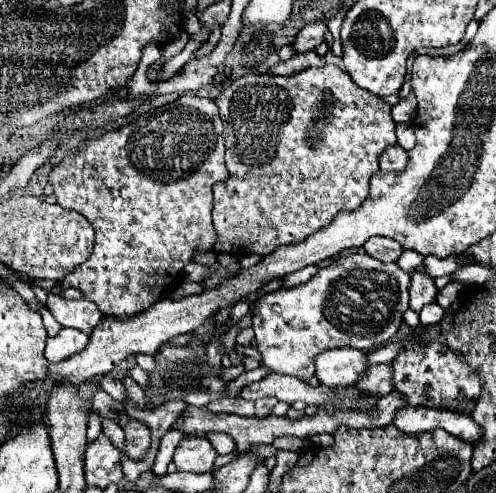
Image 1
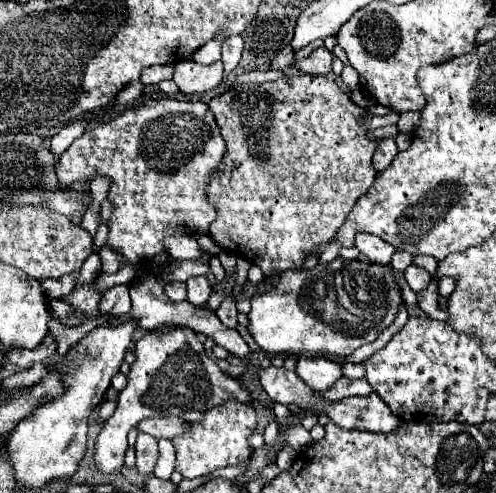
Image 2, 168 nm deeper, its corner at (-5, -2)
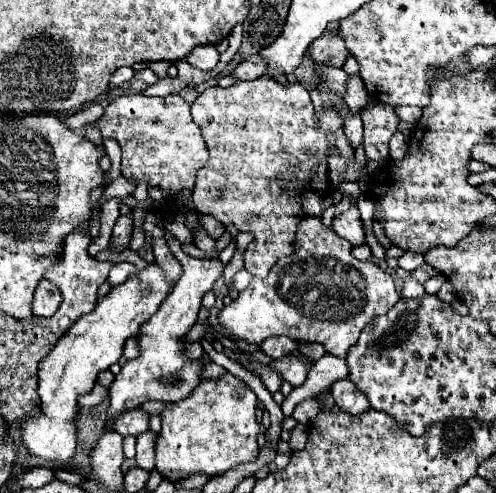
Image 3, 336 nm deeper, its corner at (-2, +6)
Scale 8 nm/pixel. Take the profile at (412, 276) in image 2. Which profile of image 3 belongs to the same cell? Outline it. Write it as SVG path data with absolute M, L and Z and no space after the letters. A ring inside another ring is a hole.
M405 252L403 256L397 258L397 264L399 268L407 270L407 272L413 272L415 268L419 268L423 264L423 254L415 254L415 252Z

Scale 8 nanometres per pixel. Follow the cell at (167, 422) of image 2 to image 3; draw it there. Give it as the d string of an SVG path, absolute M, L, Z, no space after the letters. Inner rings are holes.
M137 408L121 412L113 420L113 430L119 432L121 436L127 436L127 434L137 436L141 432L147 432L149 430L149 414L143 410L137 410Z

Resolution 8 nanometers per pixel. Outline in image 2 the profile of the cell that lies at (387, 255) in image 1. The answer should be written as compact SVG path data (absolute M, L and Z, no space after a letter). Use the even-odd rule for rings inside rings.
M356 234L356 248L370 262L376 262L376 264L390 264L392 254L396 252L396 248L390 248L390 244L386 244L384 240L378 240L378 236L370 236L370 234Z

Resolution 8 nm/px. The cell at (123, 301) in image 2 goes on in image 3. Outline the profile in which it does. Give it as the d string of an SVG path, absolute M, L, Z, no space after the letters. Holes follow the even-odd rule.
M117 262L113 268L111 268L111 272L109 272L109 282L111 282L111 286L119 286L119 284L123 284L131 274L135 274L137 272L137 266L135 264L131 264L131 262Z

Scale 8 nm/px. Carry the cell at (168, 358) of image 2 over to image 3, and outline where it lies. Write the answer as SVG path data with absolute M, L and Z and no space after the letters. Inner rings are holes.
M179 248L179 254L175 254L177 260L181 262L183 266L183 274L181 278L177 280L177 284L173 286L173 290L169 292L169 296L165 298L165 302L161 304L161 308L157 310L157 314L143 324L141 328L141 334L139 334L139 348L141 348L141 354L135 358L135 360L129 360L125 362L125 366L121 368L121 372L115 376L113 384L109 386L109 396L111 396L111 406L109 406L109 412L107 412L107 426L111 430L111 424L109 420L113 420L113 416L121 414L123 410L131 410L131 408L137 408L139 404L147 402L147 400L161 400L161 402L179 402L183 398L187 398L193 388L201 382L201 376L199 376L199 370L203 368L203 362L201 360L189 360L183 352L185 352L185 342L181 340L183 334L187 334L187 330L197 322L197 312L201 308L201 300L203 296L213 288L213 284L217 282L217 278L223 274L225 270L225 264L219 260L219 258L193 258L193 256L187 256L185 252L181 252Z

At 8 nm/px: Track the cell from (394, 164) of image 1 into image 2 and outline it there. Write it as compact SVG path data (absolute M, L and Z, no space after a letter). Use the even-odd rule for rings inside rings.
M392 138L380 140L380 144L376 148L376 154L374 154L374 168L378 172L386 170L392 164L392 160L396 158L396 154L398 154L398 146L396 146L396 142Z

